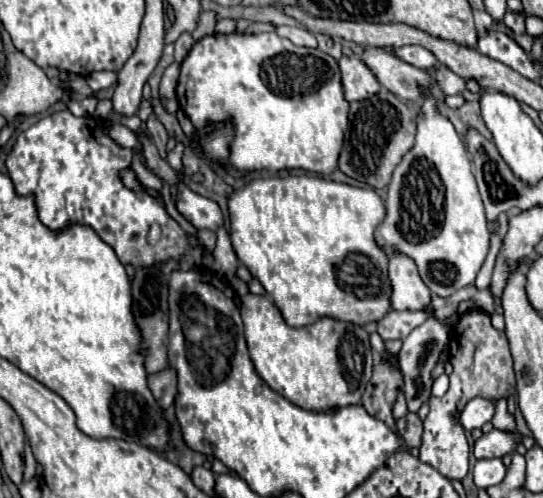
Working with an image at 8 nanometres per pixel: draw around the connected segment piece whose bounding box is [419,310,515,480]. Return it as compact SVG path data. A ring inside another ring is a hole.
M481 310L465 312L455 328L451 328L451 386L445 396L431 398L431 412L425 418L423 426L423 444L419 448L419 460L431 464L449 480L463 480L469 470L469 444L463 428L459 426L457 414L463 406L475 396L489 396L485 392L493 392L493 398L505 398L515 392L515 372L513 372L513 356L509 352L509 340L505 330L495 330L491 320Z

